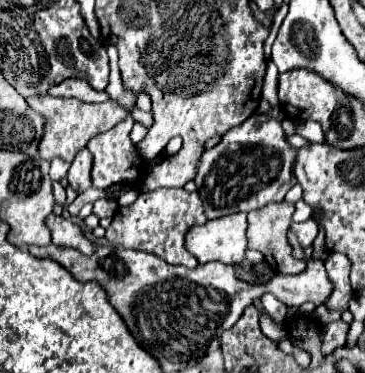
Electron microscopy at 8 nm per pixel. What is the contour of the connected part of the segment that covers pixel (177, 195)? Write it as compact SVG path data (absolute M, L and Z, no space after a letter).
M165 188L151 193L139 193L137 203L122 207L121 213L115 215L113 223L105 229L105 239L113 245L125 247L125 249L137 249L147 251L169 265L185 265L185 267L197 267L197 259L185 249L183 237L189 227L205 223L205 211L199 199L199 193L187 193L183 188Z

